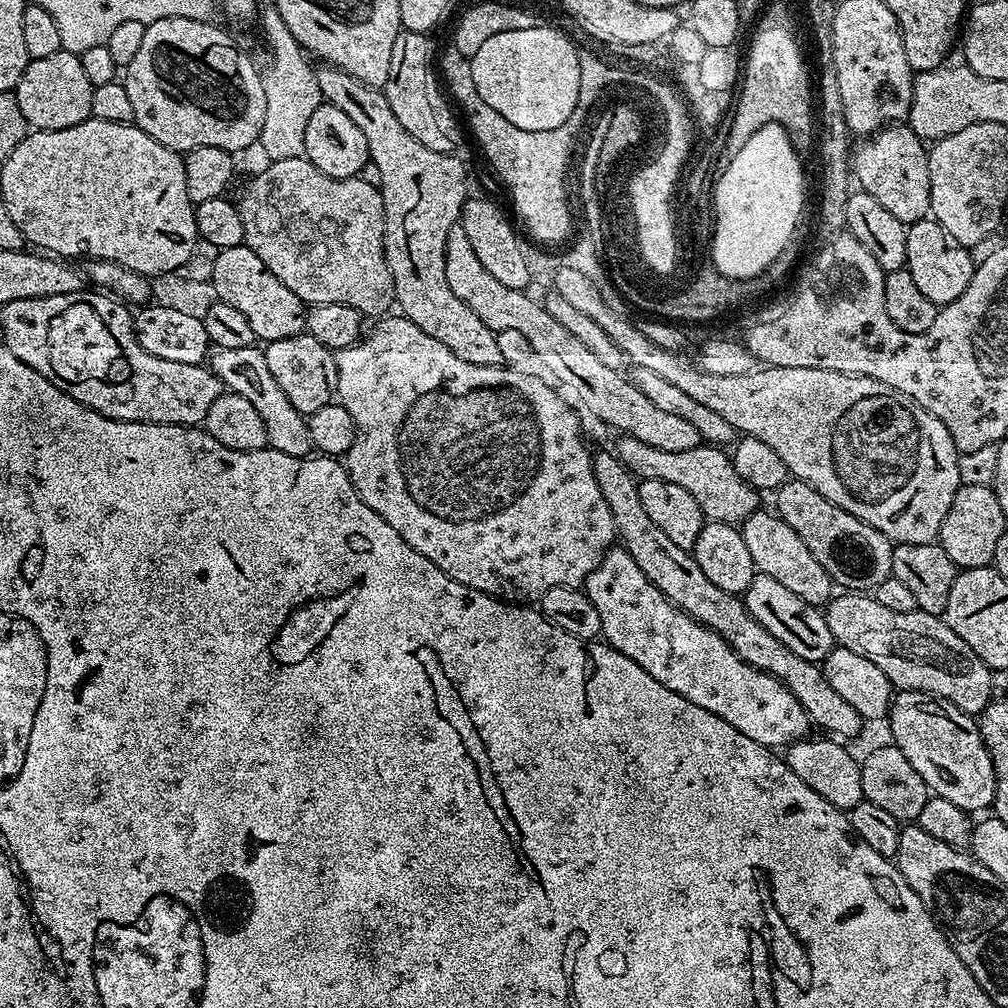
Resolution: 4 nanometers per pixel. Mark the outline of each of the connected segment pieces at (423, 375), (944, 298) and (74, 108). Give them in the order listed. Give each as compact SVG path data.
M402 314L385 315L377 319L372 329L365 331L355 344L346 346L336 352L336 369L338 382L335 395L338 402L346 410L350 410L350 418L354 418L354 446L350 446L346 457L348 477L359 494L360 500L382 518L382 522L390 522L394 530L418 554L430 558L438 570L442 570L450 578L462 582L462 586L470 586L487 596L497 597L509 604L528 606L538 602L546 590L554 590L554 586L580 586L588 575L602 562L604 553L613 547L616 527L610 514L610 506L606 506L606 498L602 498L602 490L598 490L598 482L592 469L593 453L584 445L584 436L580 433L580 420L572 413L572 408L564 404L564 400L540 376L531 376L516 366L474 366L474 362L462 362L458 354L446 350L438 338L430 338L414 322L410 322Z
M925 218L908 228L908 262L910 278L937 306L954 302L966 290L974 271L973 253L962 247L935 218Z
M61 50L46 58L29 60L22 78L16 84L14 95L26 122L33 129L49 132L78 126L91 117L93 87L90 78L86 78L86 70L82 70L79 55Z

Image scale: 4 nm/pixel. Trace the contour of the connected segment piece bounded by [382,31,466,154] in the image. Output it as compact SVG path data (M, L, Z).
M401 31L390 54L390 74L382 91L406 134L418 138L418 142L422 142L422 146L430 146L430 150L456 154L461 151L459 148L464 144L466 132L461 121L460 124L456 121L457 113L442 87L437 68L438 48L432 45L432 38L422 32Z

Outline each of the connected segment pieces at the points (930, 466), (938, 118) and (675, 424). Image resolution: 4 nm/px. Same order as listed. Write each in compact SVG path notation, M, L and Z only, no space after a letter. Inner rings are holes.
M557 267L554 272L554 290L570 302L570 306L582 310L582 314L594 318L606 334L622 350L625 361L637 368L653 371L666 382L678 386L690 398L702 402L710 410L722 414L726 422L737 433L753 436L766 442L786 462L789 473L795 479L806 482L818 494L822 494L834 506L854 514L854 518L874 526L883 536L896 544L931 544L940 535L942 518L954 502L954 494L960 489L958 462L960 453L950 438L950 430L934 418L922 406L918 406L906 394L886 386L869 376L842 374L834 370L810 370L809 368L761 367L750 374L723 376L701 372L699 367L684 364L679 355L672 353L646 338L635 323L632 325L624 316L619 316L610 305L604 304L596 284L587 271Z
M963 62L957 64L957 68L941 66L932 72L915 73L912 82L914 86L912 108L909 110L906 120L912 133L925 142L945 140L950 134L958 134L958 130L966 130L966 126L974 126L978 122L1005 123L1004 92L1006 92L1006 85L1001 80L987 80L974 74L974 70L970 70Z
M456 223L448 231L446 238L446 282L450 282L450 290L454 290L454 294L458 294L458 298L462 298L462 302L466 302L470 306L470 310L474 310L474 314L478 314L478 318L482 318L482 322L486 322L486 326L490 326L493 332L519 330L520 333L526 334L538 360L540 356L541 362L598 419L605 420L612 428L617 428L617 433L633 436L638 438L638 442L646 442L646 446L654 446L662 450L690 450L701 447L702 439L698 430L694 428L693 424L686 422L686 418L678 418L678 414L669 414L666 410L658 410L658 406L654 406L654 402L650 402L650 398L646 398L646 394L642 394L642 390L638 390L621 369L606 366L606 362L602 362L602 358L598 358L598 354L594 354L594 350L586 350L586 346L582 346L582 342L578 342L578 338L574 338L574 334L570 334L570 330L566 330L566 326L562 326L554 320L552 315L545 310L543 303L536 301L535 304L527 296L529 294L527 291L502 286L502 282L498 282L498 278L494 278L494 274L490 274L490 270L486 270L486 266L482 266L482 262L478 262L478 254L474 254L474 246L470 246L470 238L466 238L466 230L459 223Z

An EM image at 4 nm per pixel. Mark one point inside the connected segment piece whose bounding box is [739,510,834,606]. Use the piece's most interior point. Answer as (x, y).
(776, 550)

